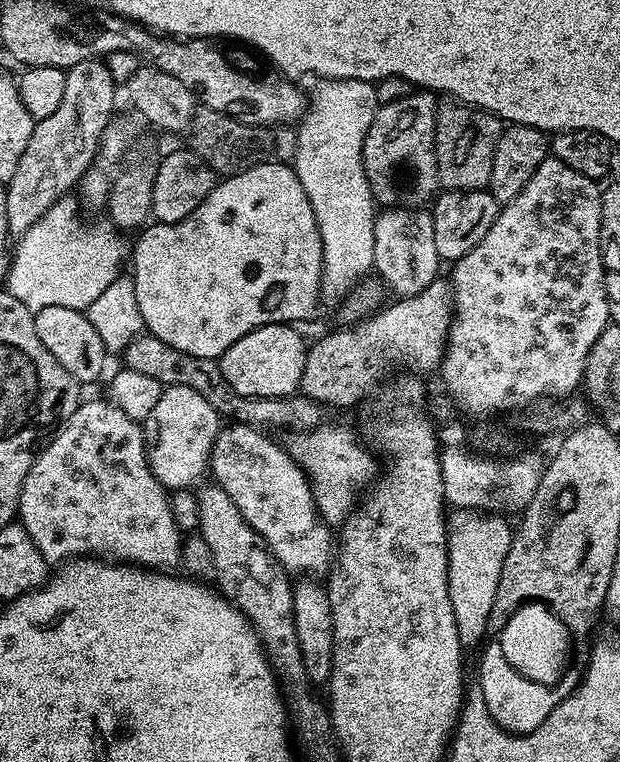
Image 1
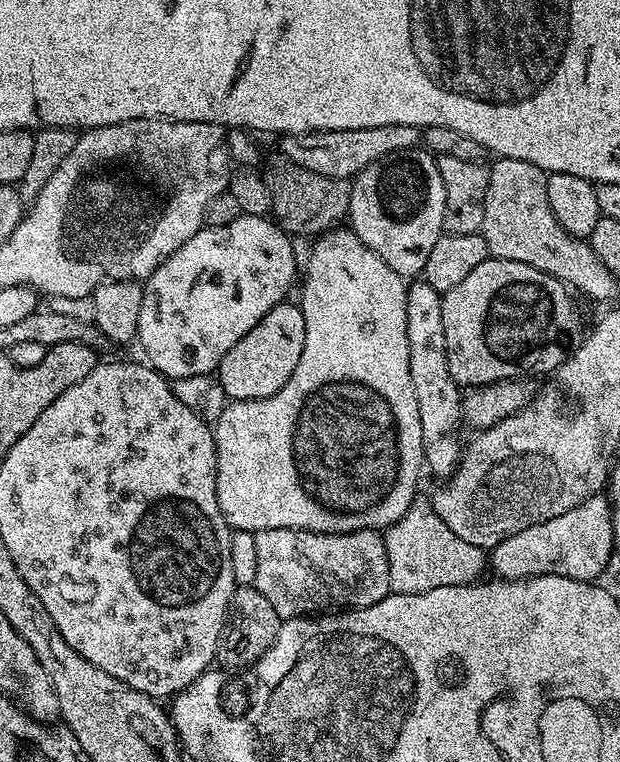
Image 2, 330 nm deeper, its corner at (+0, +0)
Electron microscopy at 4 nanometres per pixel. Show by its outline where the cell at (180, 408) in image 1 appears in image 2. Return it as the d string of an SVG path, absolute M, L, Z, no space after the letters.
M337 226L320 233L312 240L312 249L308 263L302 268L302 287L300 288L301 300L299 302L302 314L306 318L306 346L302 346L302 358L298 358L298 366L294 366L294 374L290 374L290 382L278 390L278 394L270 394L270 398L261 400L233 400L222 410L222 414L216 419L214 435L216 438L216 493L218 494L218 506L226 518L228 527L238 532L261 532L262 530L274 530L275 528L293 528L294 530L306 530L307 532L321 532L322 534L346 534L354 530L370 528L373 530L387 530L391 524L398 522L406 510L410 510L412 501L418 496L416 487L420 484L420 471L425 471L424 443L422 442L422 418L418 414L418 398L414 398L414 382L410 382L410 342L406 342L406 287L405 277L400 276L374 250L370 250L356 237L355 232L348 226Z

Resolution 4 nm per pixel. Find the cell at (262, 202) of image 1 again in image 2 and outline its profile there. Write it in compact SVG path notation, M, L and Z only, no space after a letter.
M241 214L234 222L217 228L201 230L198 234L194 234L194 238L190 242L186 242L184 247L179 248L176 255L166 258L166 262L162 262L162 266L158 266L158 270L154 270L152 277L144 284L144 305L140 315L138 344L144 347L144 352L148 355L147 363L156 371L161 372L163 376L177 380L178 378L190 378L194 374L215 373L219 369L222 358L226 358L226 350L230 350L230 346L234 346L234 342L238 342L238 338L242 338L242 334L254 330L254 326L258 326L258 322L263 316L270 314L270 310L274 310L274 306L287 301L288 292L294 288L298 280L298 265L295 262L294 252L291 250L291 235L283 231L275 222L264 223L268 222L263 216Z

